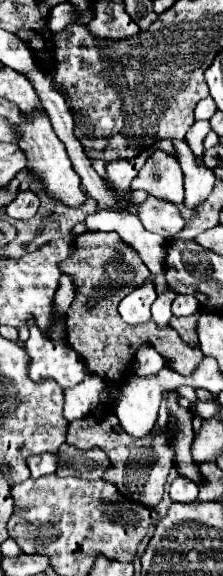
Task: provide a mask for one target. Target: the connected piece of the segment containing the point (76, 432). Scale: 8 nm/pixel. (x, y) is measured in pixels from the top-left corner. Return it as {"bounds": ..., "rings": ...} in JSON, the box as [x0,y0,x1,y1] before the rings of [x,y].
{"bounds":[67,410,173,508],"rings":[[[107,410],[101,420],[97,420],[95,416],[85,416],[81,420],[75,420],[69,424],[69,432],[67,432],[67,444],[79,450],[91,450],[95,446],[101,448],[109,456],[109,462],[111,462],[111,468],[101,478],[113,482],[121,496],[129,498],[131,502],[143,504],[147,508],[155,508],[159,504],[163,496],[165,480],[171,472],[173,452],[167,446],[167,442],[169,438],[165,430],[157,436],[147,434],[145,438],[131,438],[129,434],[123,432],[123,428],[119,426],[119,420],[115,418],[111,410]]]}

